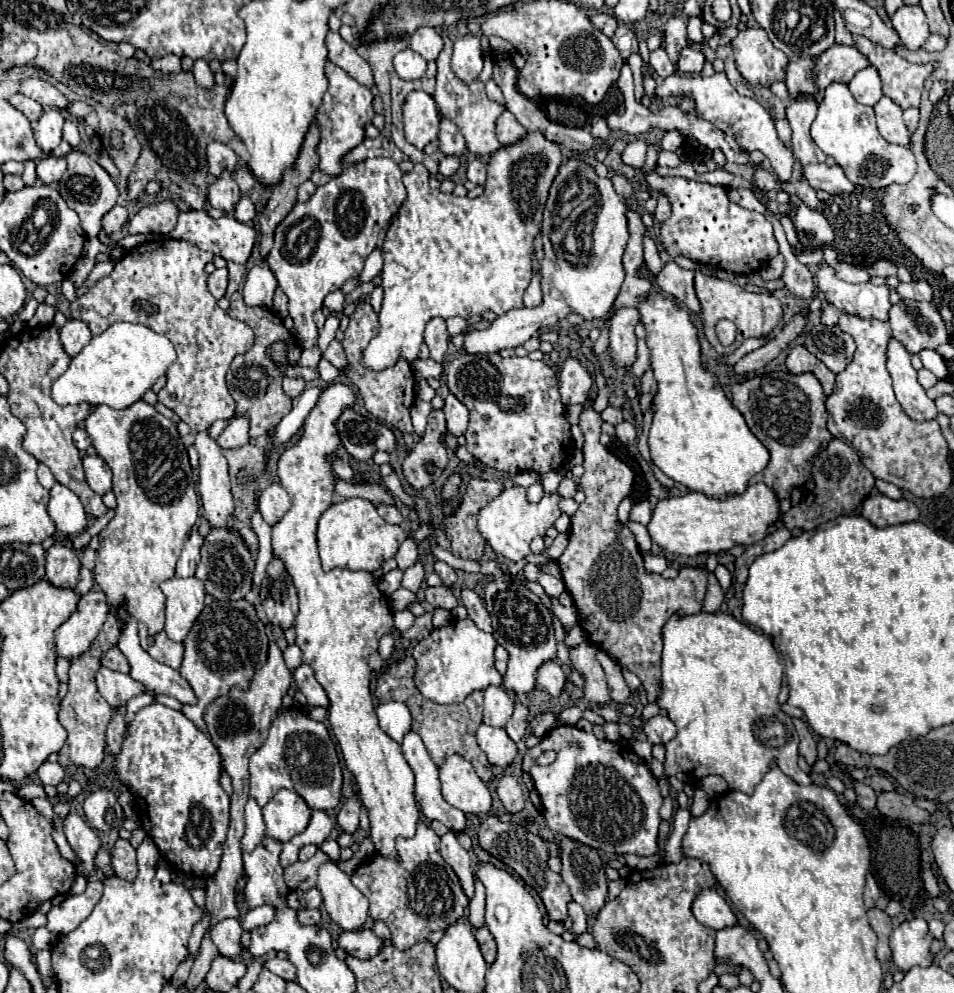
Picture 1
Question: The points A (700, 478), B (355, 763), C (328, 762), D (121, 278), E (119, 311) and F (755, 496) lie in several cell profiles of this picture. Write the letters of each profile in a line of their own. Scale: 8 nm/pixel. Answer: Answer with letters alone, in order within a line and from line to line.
A
B
C
D E
F

